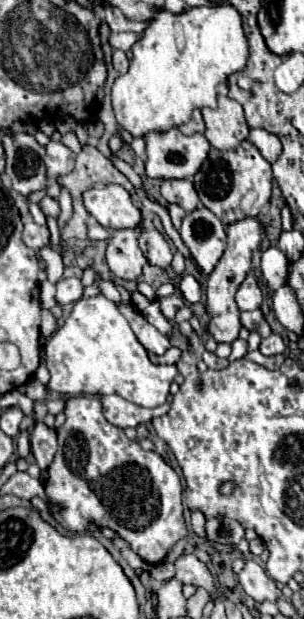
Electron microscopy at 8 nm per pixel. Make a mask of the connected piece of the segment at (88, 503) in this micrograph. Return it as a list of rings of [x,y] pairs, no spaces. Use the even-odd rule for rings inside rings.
[[[72,396],[66,400],[66,408],[64,408],[64,414],[66,414],[66,422],[56,430],[58,432],[58,452],[52,460],[52,464],[48,466],[48,476],[46,476],[46,496],[50,498],[50,502],[54,502],[58,506],[56,512],[52,512],[54,520],[68,532],[98,532],[100,528],[110,528],[114,530],[120,538],[124,538],[128,542],[128,546],[132,548],[132,552],[136,552],[144,562],[156,566],[160,562],[164,562],[166,554],[170,552],[170,548],[188,534],[186,530],[186,524],[184,524],[184,516],[182,516],[182,484],[180,484],[180,478],[178,474],[174,472],[172,466],[168,466],[164,462],[162,456],[158,456],[156,452],[146,452],[140,448],[140,444],[136,440],[128,440],[124,430],[110,424],[104,414],[102,414],[102,404],[100,404],[100,398],[98,396]]]

